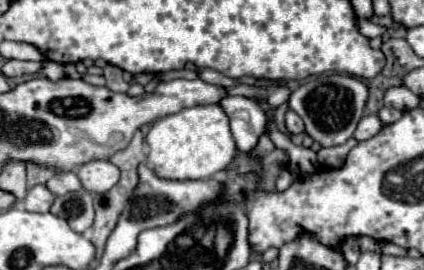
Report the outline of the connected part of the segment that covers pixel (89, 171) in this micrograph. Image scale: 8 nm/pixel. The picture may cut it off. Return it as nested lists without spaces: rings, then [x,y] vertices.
[[[90,161],[76,169],[76,175],[82,183],[82,187],[90,193],[106,193],[110,191],[118,179],[120,171],[110,161]]]

